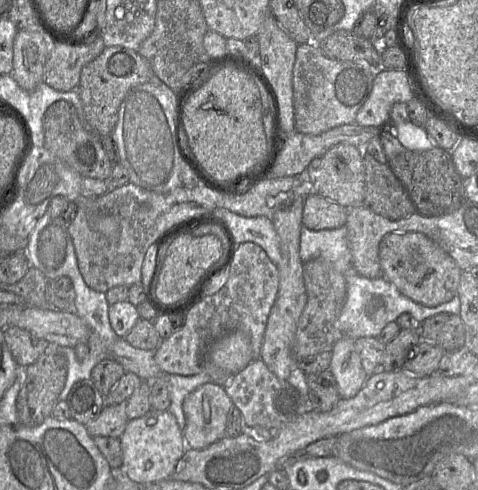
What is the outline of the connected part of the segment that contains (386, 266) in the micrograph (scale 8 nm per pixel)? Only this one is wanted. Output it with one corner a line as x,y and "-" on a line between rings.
392,232
379,244
381,275
393,283
404,296
434,307
452,300
458,292
462,269
436,242
419,232

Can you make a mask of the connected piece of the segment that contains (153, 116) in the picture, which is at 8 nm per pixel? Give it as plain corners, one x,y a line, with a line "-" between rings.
157,76
131,88
123,99
111,135
130,183
157,193
167,193
182,186
180,172
184,160
176,135
177,99
174,91

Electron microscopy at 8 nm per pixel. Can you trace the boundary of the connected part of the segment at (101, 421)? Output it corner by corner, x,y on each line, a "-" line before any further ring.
125,403
104,405
99,416
88,422
85,428
92,438
97,436
119,438
123,434
128,421

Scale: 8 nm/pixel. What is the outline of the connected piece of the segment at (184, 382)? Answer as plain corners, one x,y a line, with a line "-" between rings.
160,374
160,375
165,375
167,379
167,385
168,385
169,396
170,396
170,405
169,405
168,411
174,415
178,426
181,429
184,429
185,417
184,417
184,412
182,408
184,398
189,393
197,389
199,386
208,382
215,382
215,381
213,381
213,379
207,374
196,374
196,375
190,375
190,376
182,376
182,375
176,375
176,374

